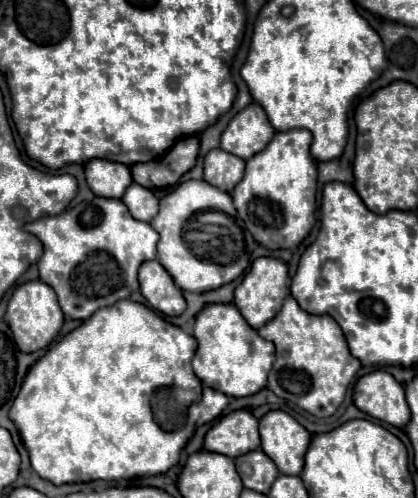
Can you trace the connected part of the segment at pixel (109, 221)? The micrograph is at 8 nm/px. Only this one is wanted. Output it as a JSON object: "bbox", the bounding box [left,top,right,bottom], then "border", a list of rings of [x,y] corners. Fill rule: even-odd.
{"bbox":[25,198,159,320],"border":[[[93,198],[91,202],[81,202],[57,216],[41,216],[25,226],[43,242],[43,256],[39,258],[39,278],[49,284],[59,298],[61,310],[73,320],[87,320],[91,314],[105,306],[129,298],[137,288],[137,270],[145,260],[153,260],[157,254],[159,234],[149,222],[141,222],[129,214],[121,200],[113,198]]]}

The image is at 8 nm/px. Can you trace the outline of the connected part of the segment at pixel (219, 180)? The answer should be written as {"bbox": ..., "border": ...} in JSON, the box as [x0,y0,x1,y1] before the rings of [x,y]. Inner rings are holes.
{"bbox":[205,148,245,192],"border":[[[215,148],[205,156],[205,180],[225,192],[231,192],[237,186],[237,180],[241,180],[243,170],[245,160],[221,148]]]}

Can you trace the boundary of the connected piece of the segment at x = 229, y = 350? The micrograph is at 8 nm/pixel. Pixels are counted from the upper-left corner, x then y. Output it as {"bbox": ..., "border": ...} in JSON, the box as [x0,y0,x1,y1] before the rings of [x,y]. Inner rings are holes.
{"bbox":[193,304,275,398],"border":[[[207,304],[195,318],[193,336],[199,342],[193,356],[193,372],[205,386],[237,398],[251,396],[267,386],[267,374],[275,360],[275,346],[245,322],[235,304]]]}

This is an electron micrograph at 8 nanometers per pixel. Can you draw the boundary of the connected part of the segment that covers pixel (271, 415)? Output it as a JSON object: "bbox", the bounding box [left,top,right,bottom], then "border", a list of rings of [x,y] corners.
{"bbox":[259,410,311,476],"border":[[[271,410],[259,420],[261,450],[277,464],[279,472],[297,476],[303,468],[303,456],[311,434],[287,412]]]}

